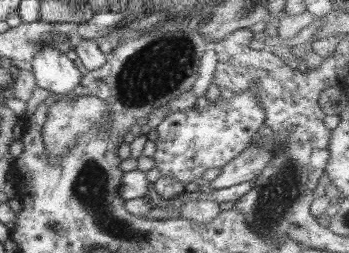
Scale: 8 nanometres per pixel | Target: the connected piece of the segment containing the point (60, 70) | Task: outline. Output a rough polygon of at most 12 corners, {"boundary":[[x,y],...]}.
{"boundary":[[43,48],[30,62],[37,86],[70,94],[82,72],[66,53]]}

